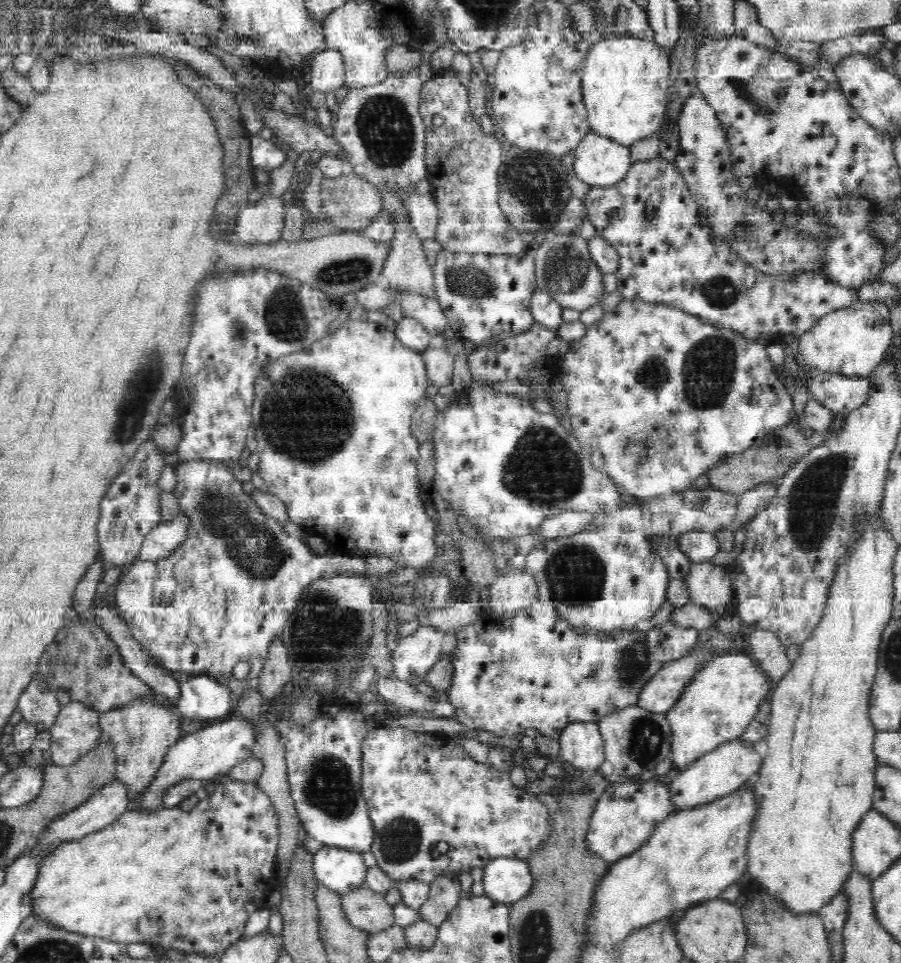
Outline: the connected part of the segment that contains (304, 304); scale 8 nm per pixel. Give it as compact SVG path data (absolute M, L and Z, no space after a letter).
M263 267L204 282L197 302L196 322L182 360L182 376L176 385L176 413L184 417L180 424L183 439L176 450L178 458L216 462L231 470L238 468L248 428L253 426L251 410L256 398L255 384L264 374L263 370L326 336L330 323L338 320L340 308L340 298L324 292L320 285L309 285Z

